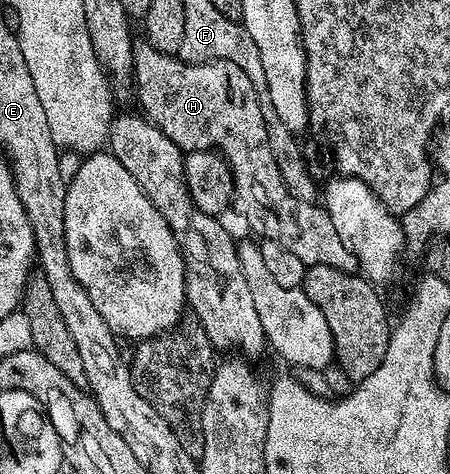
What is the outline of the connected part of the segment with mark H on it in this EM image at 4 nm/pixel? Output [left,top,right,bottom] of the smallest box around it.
[132,42,359,272]

